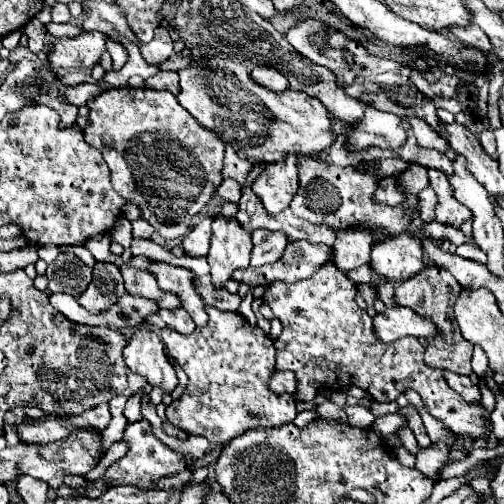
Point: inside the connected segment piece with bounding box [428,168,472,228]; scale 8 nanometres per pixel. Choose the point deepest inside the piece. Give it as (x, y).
(449, 211)

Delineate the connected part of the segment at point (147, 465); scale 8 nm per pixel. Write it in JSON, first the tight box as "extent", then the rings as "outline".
{"extent":[78,420,186,498],"outline":[[[148,420],[132,422],[128,426],[128,430],[124,432],[124,440],[128,444],[126,456],[120,458],[118,462],[114,462],[106,470],[104,478],[96,480],[94,486],[90,486],[90,488],[78,488],[80,496],[92,496],[92,498],[100,496],[106,490],[106,482],[110,482],[110,484],[136,484],[140,488],[152,488],[154,480],[158,480],[162,476],[172,476],[172,474],[176,474],[176,472],[180,472],[180,470],[186,468],[184,456],[178,454],[178,452],[174,452],[172,448],[164,446],[164,442],[158,436],[154,436],[154,430],[152,430],[152,426],[150,426]]]}

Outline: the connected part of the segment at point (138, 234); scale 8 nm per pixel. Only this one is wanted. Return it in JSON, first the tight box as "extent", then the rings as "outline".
{"extent":[132,218,154,238],"outline":[[[142,218],[132,222],[132,236],[134,238],[150,238],[154,232],[154,228],[150,228],[150,224],[146,224]]]}

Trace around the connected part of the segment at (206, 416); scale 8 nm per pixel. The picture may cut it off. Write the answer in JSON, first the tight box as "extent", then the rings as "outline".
{"extent":[160,307,296,444],"outline":[[[206,307],[209,320],[205,327],[196,328],[192,334],[183,335],[169,327],[160,330],[167,356],[188,374],[188,388],[184,396],[166,406],[168,422],[188,430],[190,434],[198,434],[208,438],[214,444],[230,442],[232,438],[244,434],[250,428],[258,426],[282,426],[296,418],[294,396],[270,392],[270,376],[274,374],[274,344],[264,336],[260,328],[252,328],[238,312],[221,311],[214,307]]]}

